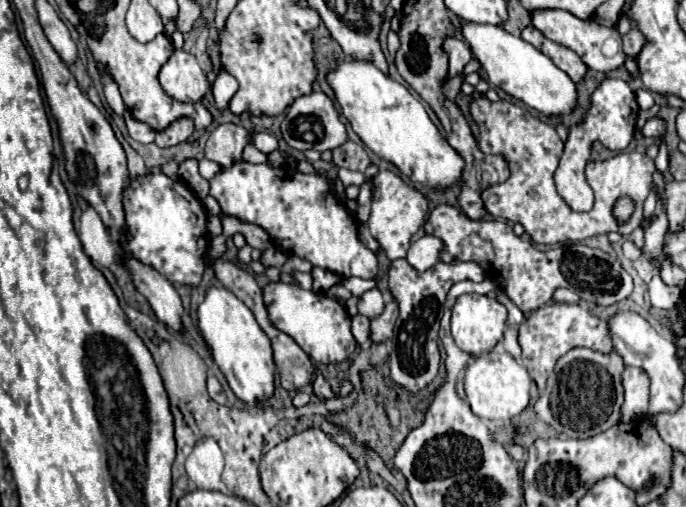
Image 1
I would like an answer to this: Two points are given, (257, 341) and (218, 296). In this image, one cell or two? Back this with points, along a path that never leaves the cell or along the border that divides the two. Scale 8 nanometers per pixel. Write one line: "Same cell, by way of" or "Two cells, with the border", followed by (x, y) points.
Same cell, by way of (224, 326)

